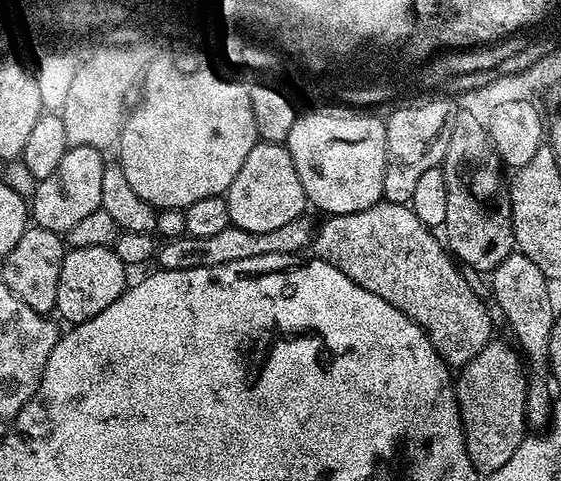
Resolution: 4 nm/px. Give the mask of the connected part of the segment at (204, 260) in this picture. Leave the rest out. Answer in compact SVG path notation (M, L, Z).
M303 215L292 219L292 223L284 223L284 227L276 227L276 231L250 232L235 225L229 225L219 234L209 238L187 237L167 240L156 253L157 264L168 270L191 270L192 267L222 266L224 263L238 262L240 259L255 258L266 254L296 255L313 240L315 226L310 225L309 216Z

